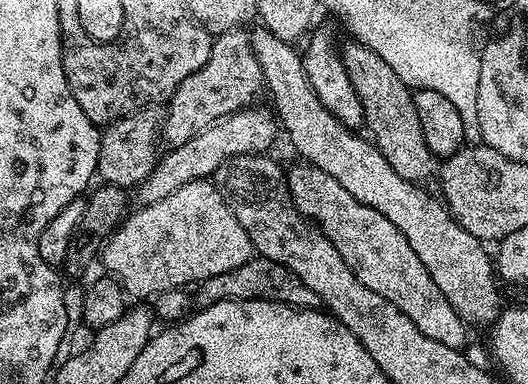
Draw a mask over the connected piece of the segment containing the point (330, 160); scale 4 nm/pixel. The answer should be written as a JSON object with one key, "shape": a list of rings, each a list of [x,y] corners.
{"shape":[[[263,24],[257,25],[250,34],[254,56],[258,56],[258,64],[262,68],[262,76],[267,93],[272,93],[271,105],[274,107],[274,113],[278,119],[279,125],[288,133],[288,138],[292,141],[292,146],[309,162],[312,166],[317,166],[321,175],[338,180],[354,200],[382,212],[402,236],[406,236],[406,244],[414,248],[414,253],[418,255],[418,260],[422,260],[422,265],[426,267],[426,272],[430,272],[430,277],[434,284],[438,284],[438,289],[446,300],[450,300],[450,308],[469,327],[484,326],[491,327],[492,323],[500,317],[502,305],[500,306],[500,286],[497,271],[494,269],[494,258],[490,253],[487,254],[485,243],[480,239],[470,236],[462,224],[458,224],[455,218],[448,213],[447,205],[435,193],[427,194],[423,185],[402,180],[390,164],[386,164],[386,156],[380,154],[380,150],[367,137],[359,138],[359,133],[353,132],[349,127],[343,126],[330,111],[318,100],[314,88],[310,88],[310,80],[306,76],[304,59],[301,51],[293,43],[278,40],[274,32],[270,31]]]}

